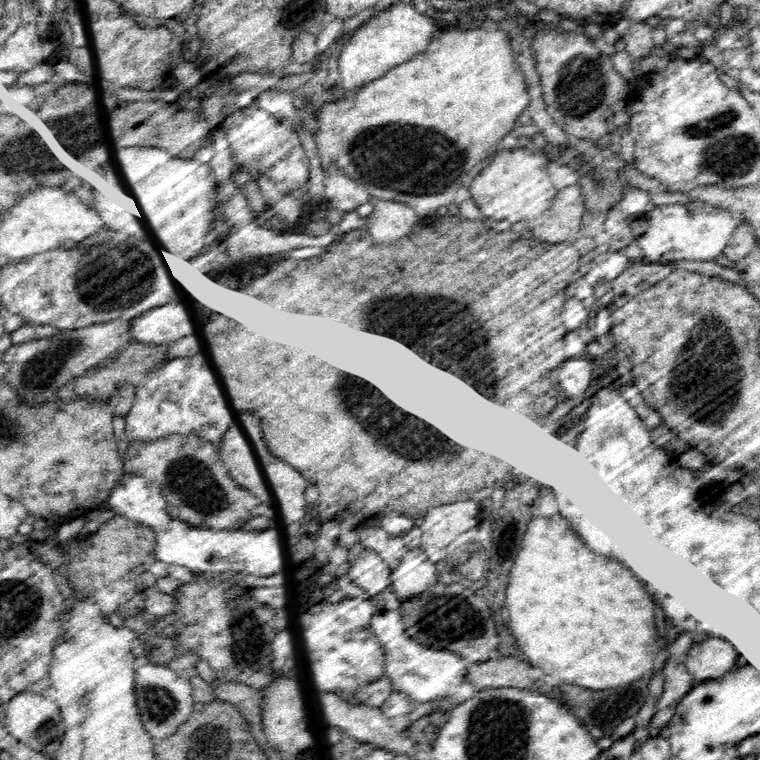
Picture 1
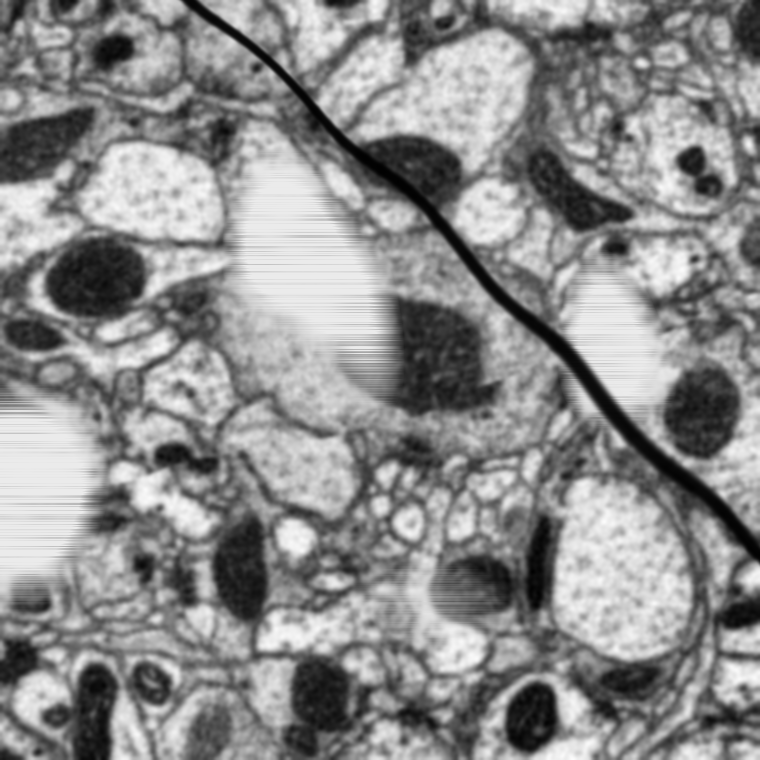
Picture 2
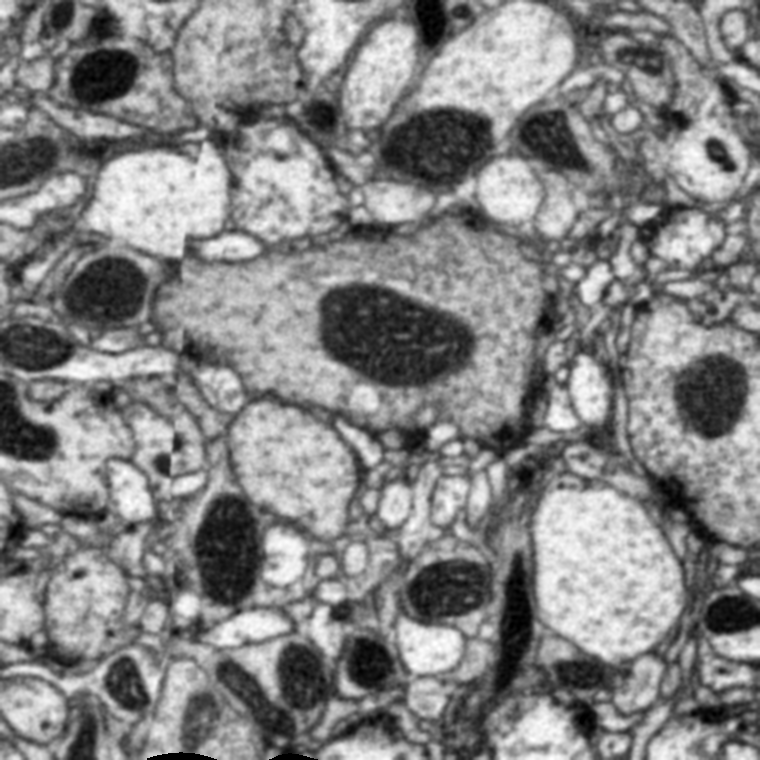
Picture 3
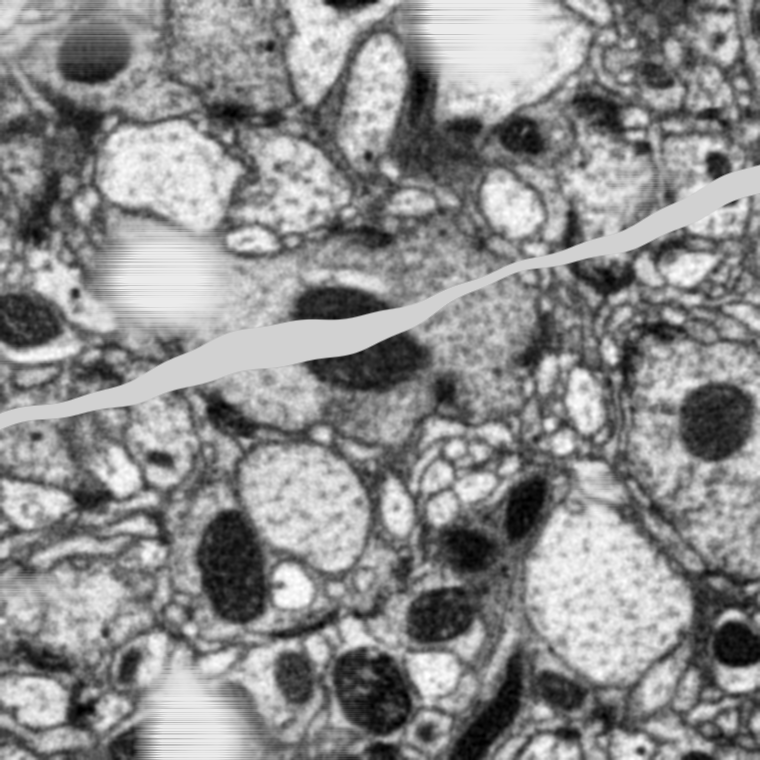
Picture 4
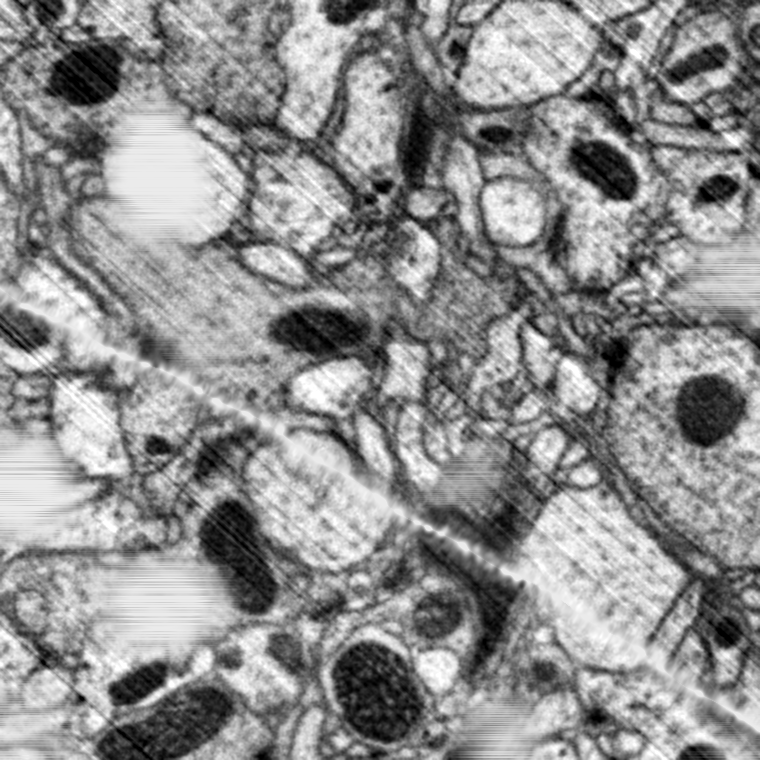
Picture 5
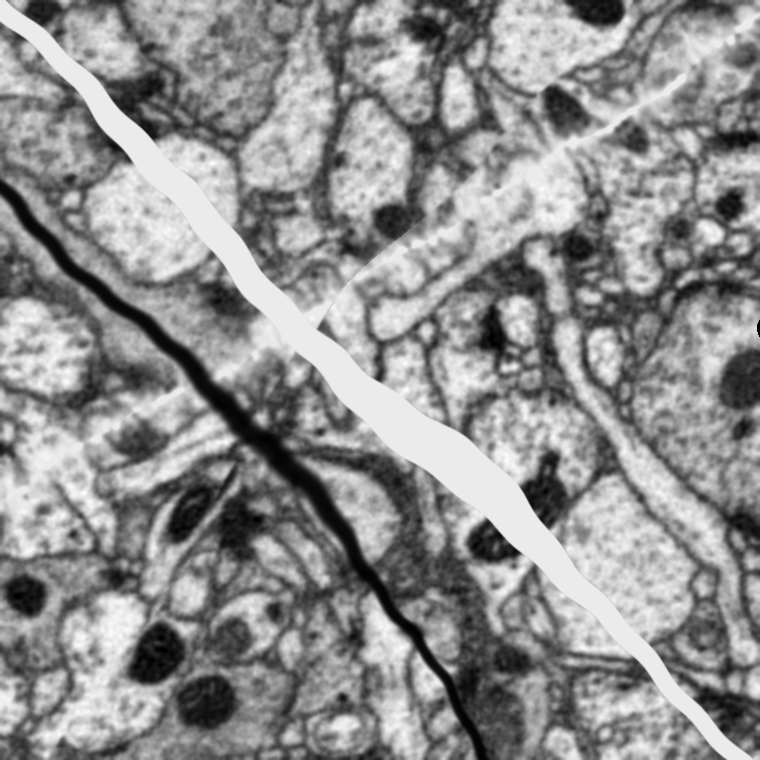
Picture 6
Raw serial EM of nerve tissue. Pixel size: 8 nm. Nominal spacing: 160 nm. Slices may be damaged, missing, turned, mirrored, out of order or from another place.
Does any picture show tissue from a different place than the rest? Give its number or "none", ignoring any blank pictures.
none

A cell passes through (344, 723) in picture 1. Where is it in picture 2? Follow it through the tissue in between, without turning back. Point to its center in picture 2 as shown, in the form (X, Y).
(360, 661)

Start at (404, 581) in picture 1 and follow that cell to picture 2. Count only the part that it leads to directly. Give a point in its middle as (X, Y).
(462, 520)

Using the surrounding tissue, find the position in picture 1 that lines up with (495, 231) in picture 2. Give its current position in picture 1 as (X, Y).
(521, 204)

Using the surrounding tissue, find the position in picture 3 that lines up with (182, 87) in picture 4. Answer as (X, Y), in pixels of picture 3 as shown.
(186, 114)

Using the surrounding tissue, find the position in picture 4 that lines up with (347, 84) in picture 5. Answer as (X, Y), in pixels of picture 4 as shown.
(351, 78)

